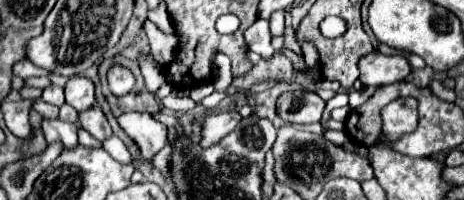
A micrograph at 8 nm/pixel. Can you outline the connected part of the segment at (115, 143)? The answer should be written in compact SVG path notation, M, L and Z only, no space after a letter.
M116 135L108 137L106 141L102 141L102 147L104 147L116 161L120 161L120 163L130 163L130 153L128 153L126 145L124 145Z

